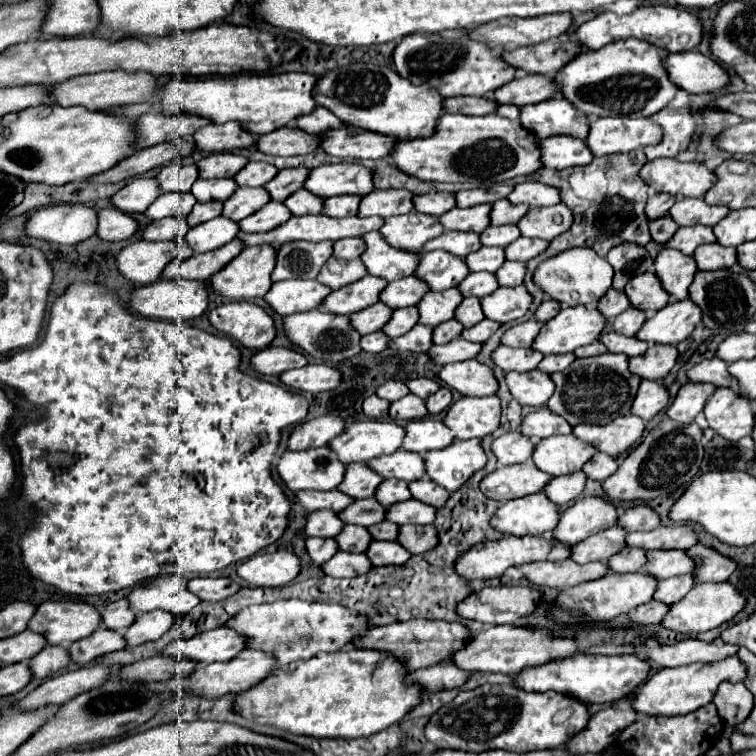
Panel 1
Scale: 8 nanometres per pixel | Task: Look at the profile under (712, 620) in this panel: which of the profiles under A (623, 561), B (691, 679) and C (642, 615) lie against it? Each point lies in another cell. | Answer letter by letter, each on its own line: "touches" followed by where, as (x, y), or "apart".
A: apart
B: apart
C: touches (666, 615)

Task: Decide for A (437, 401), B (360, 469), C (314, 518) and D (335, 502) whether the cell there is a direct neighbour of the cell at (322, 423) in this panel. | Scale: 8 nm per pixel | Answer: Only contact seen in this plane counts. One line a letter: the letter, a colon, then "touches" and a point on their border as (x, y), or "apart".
A: apart
B: apart
C: apart
D: apart

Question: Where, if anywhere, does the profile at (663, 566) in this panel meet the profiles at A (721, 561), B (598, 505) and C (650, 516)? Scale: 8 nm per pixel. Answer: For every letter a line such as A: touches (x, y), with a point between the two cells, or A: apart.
A: touches (693, 560)
B: apart
C: apart

